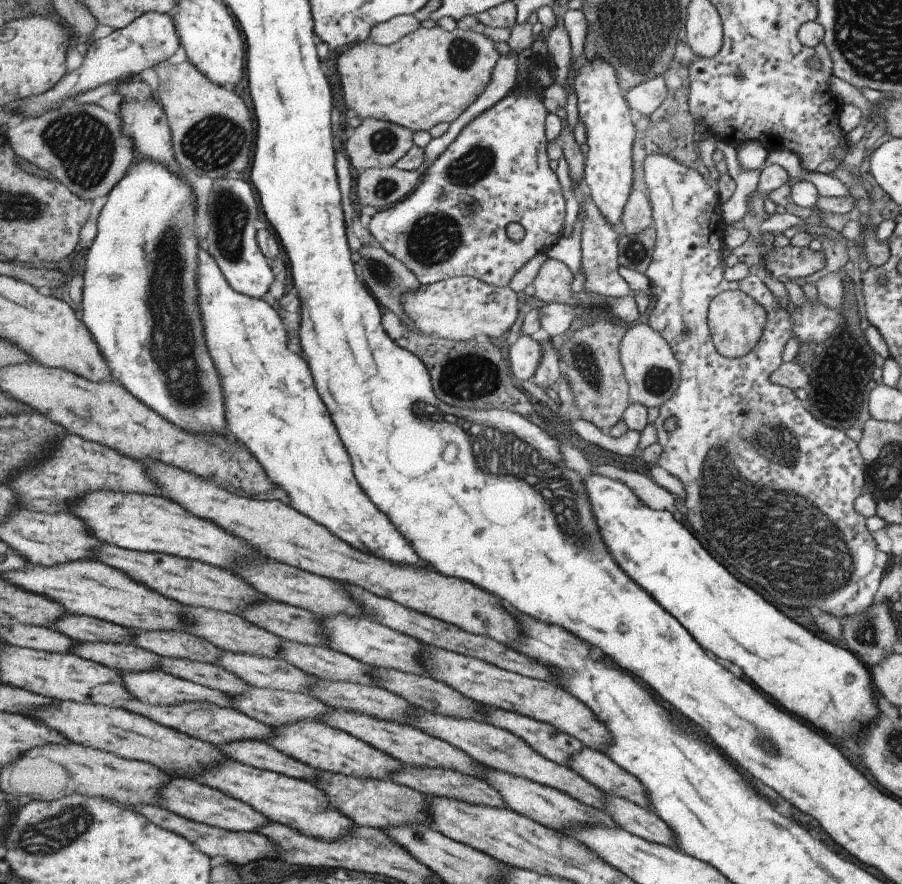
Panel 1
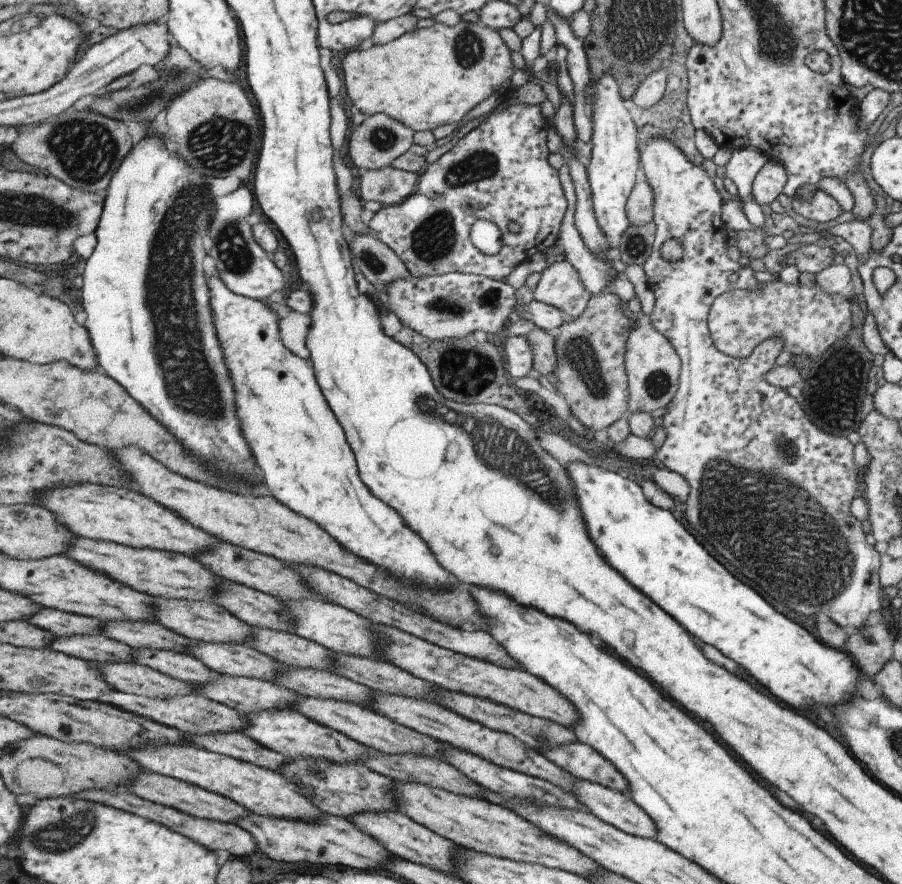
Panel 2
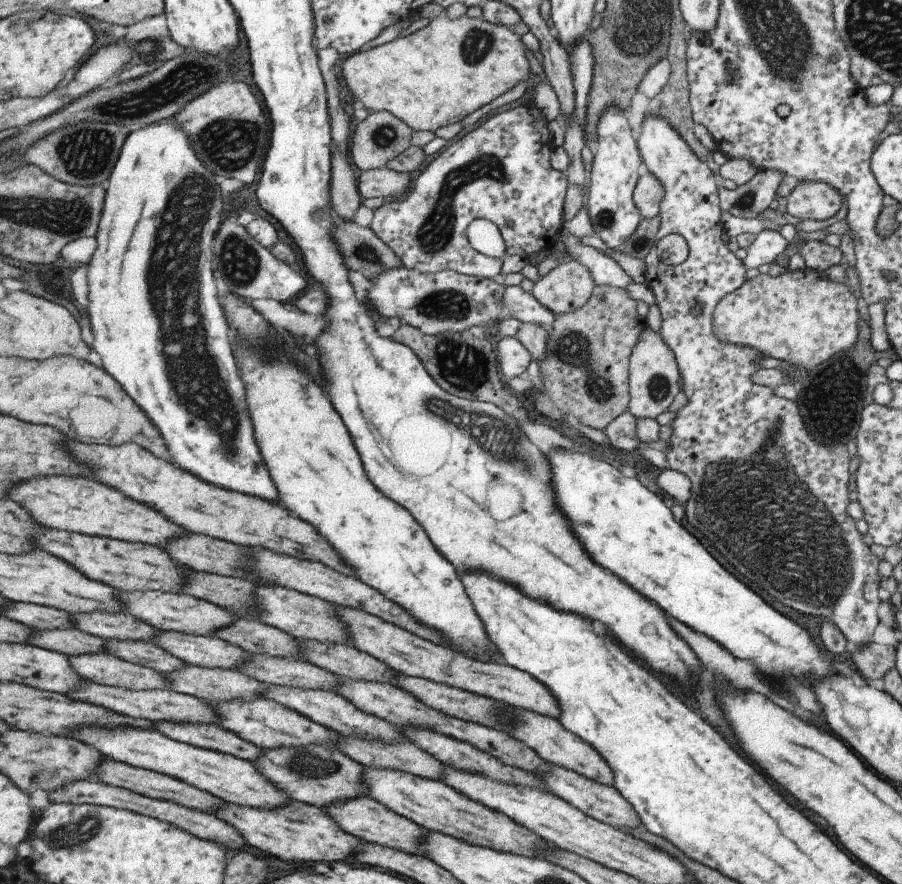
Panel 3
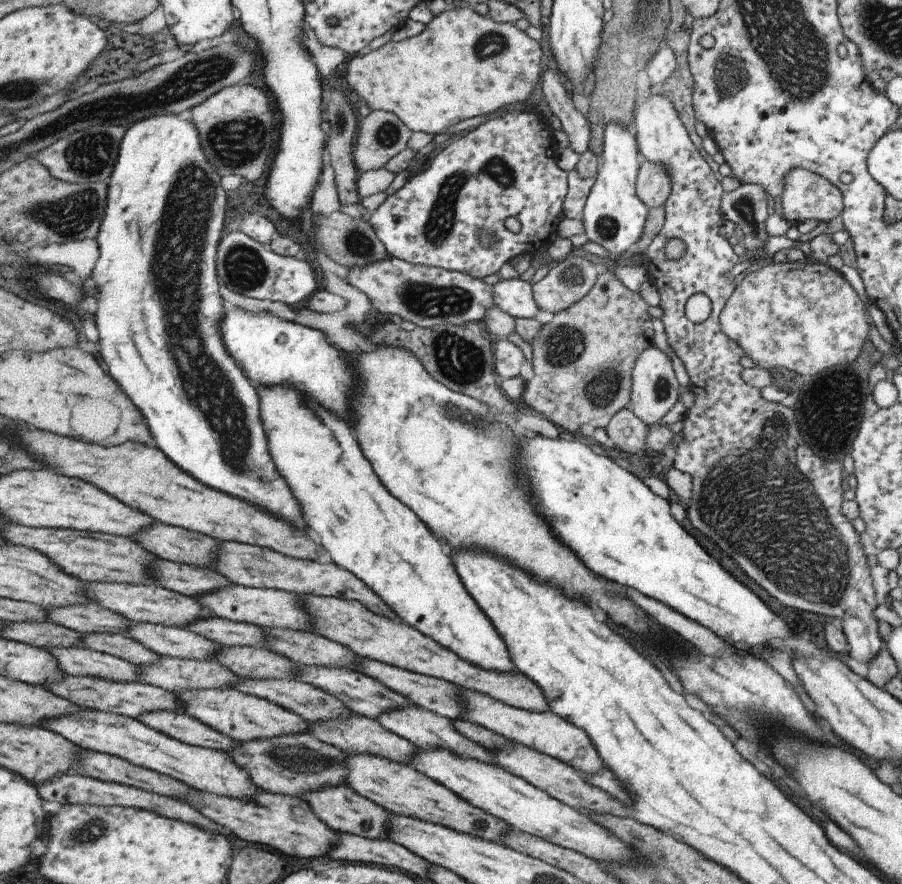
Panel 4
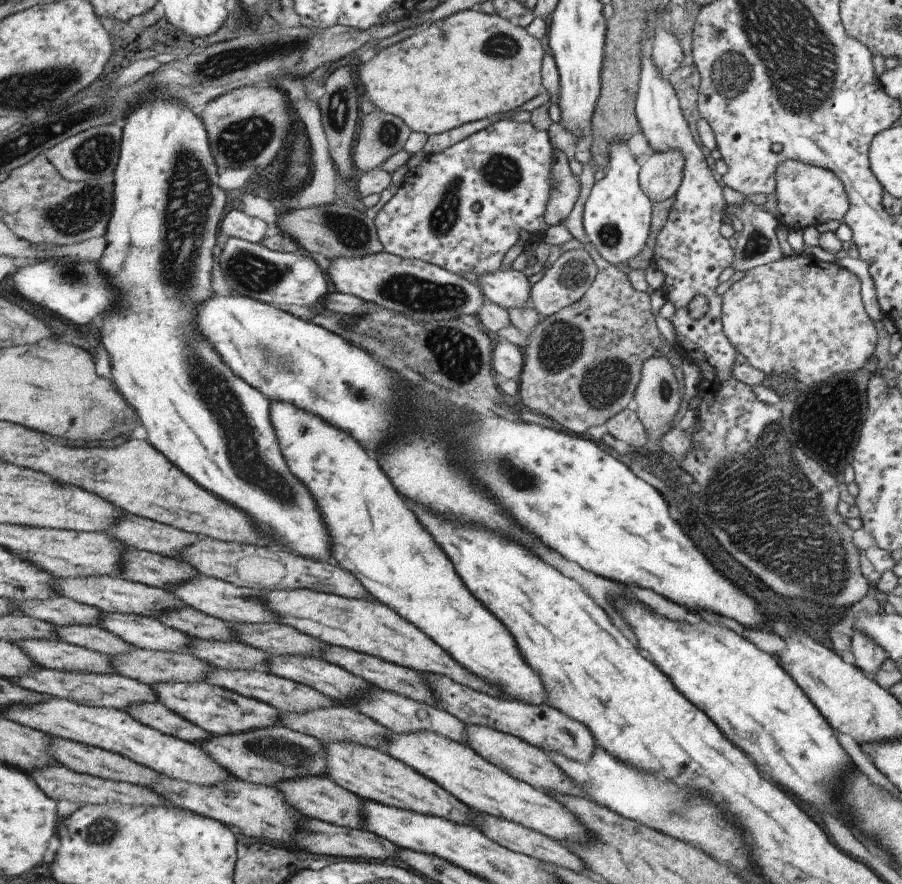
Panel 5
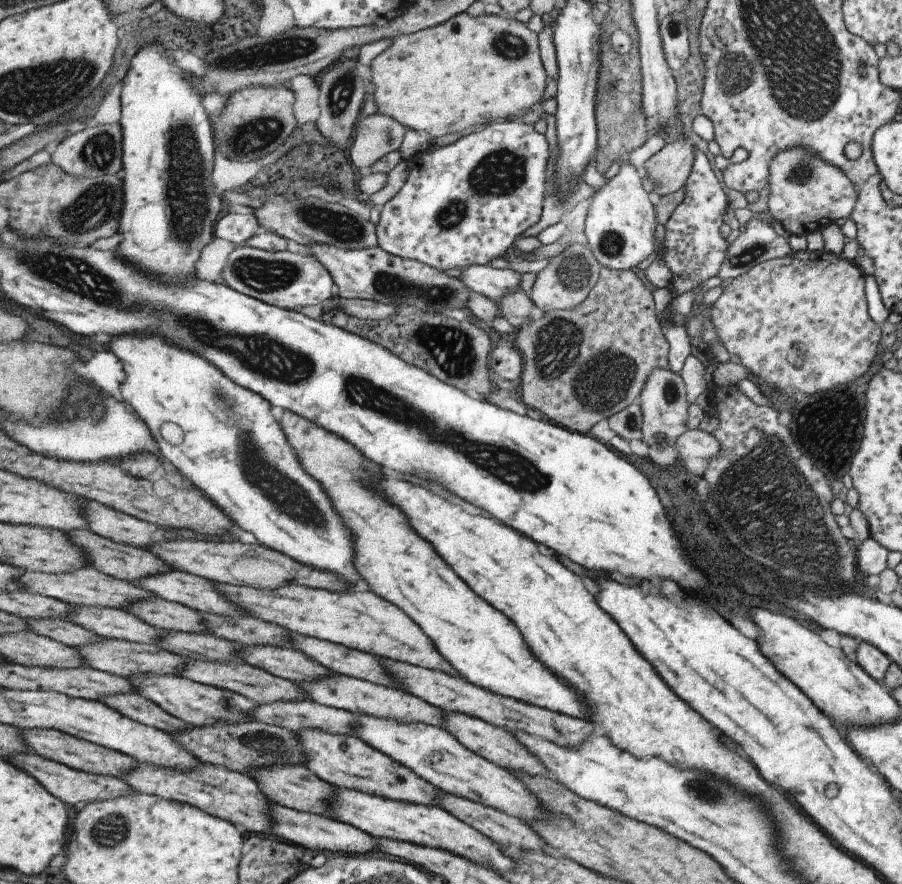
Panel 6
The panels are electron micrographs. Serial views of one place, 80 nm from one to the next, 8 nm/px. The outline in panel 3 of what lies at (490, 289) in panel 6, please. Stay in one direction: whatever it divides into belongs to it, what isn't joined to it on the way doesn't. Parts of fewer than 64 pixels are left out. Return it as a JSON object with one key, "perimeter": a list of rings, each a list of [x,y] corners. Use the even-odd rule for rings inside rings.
{"perimeter":[[[519,285],[504,288],[502,308],[505,316],[523,323],[535,323],[543,328],[551,328],[555,314],[545,308],[531,293],[521,291]]]}

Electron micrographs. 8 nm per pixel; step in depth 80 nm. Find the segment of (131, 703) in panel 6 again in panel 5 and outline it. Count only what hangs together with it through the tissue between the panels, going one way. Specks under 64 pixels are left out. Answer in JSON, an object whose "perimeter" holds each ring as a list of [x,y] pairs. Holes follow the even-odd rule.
{"perimeter":[[[143,703],[135,705],[125,712],[130,714],[137,722],[150,726],[163,734],[181,739],[190,743],[202,743],[213,735],[196,724],[186,721],[176,712],[170,711],[161,703]]]}

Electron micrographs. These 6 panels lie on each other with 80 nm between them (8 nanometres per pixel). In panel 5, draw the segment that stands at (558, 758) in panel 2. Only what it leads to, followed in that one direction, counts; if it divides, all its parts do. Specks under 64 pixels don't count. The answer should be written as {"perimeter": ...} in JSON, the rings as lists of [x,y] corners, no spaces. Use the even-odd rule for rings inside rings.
{"perimeter":[[[420,673],[422,679],[430,686],[436,707],[448,712],[464,725],[479,725],[514,737],[546,753],[554,752],[579,763],[587,763],[593,752],[593,738],[589,730],[572,718],[555,710],[545,703],[533,705],[523,701],[503,700],[472,688],[457,684],[450,678]]]}

